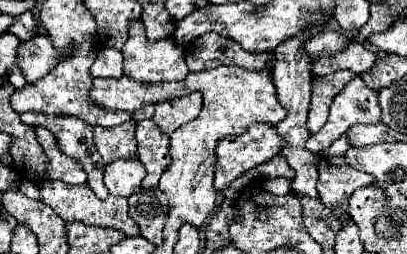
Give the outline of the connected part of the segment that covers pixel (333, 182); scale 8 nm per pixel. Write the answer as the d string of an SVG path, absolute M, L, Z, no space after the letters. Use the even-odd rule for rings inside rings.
M320 157L318 171L320 179L316 189L320 193L320 201L326 207L336 209L340 223L348 225L352 221L348 215L350 195L360 187L374 185L374 177L346 165L344 157Z

